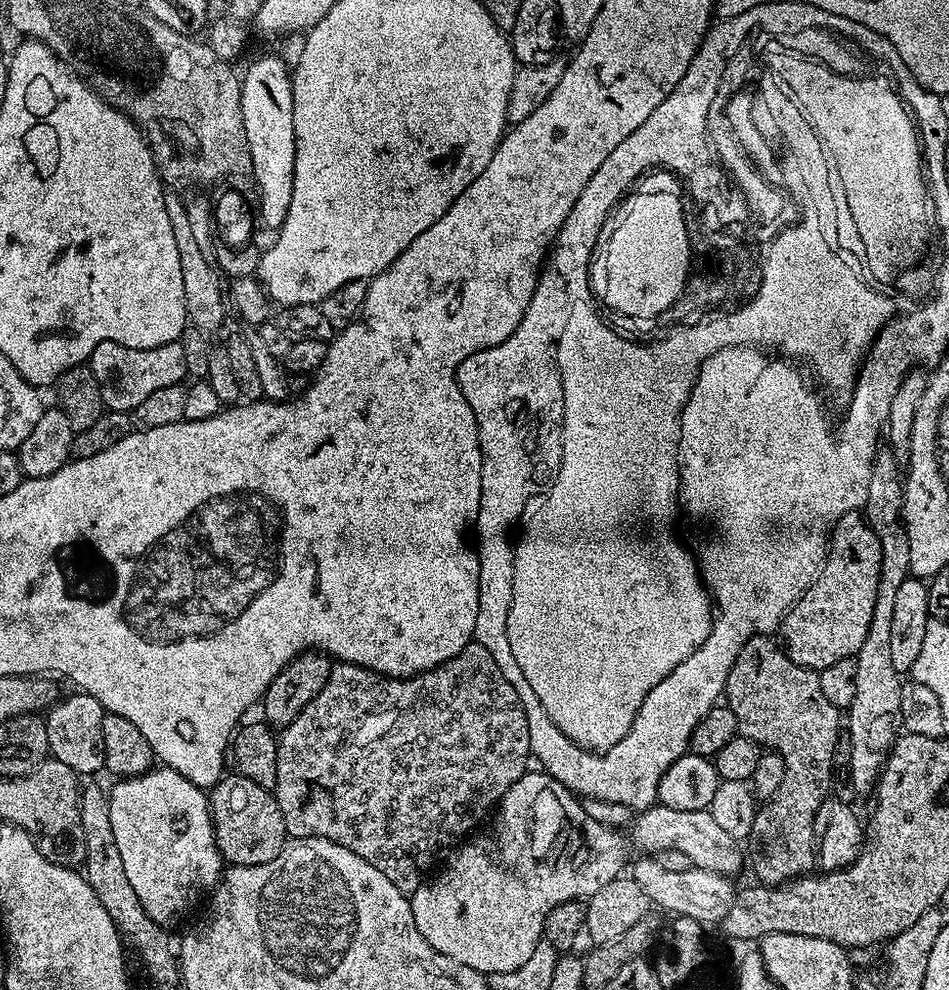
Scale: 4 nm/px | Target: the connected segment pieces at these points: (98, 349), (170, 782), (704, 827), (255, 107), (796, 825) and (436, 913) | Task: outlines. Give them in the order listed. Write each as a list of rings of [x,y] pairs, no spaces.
[[[98,342],[92,355],[88,357],[87,366],[102,390],[102,402],[107,411],[132,413],[154,390],[181,383],[188,376],[186,358],[182,346],[177,342],[153,348],[131,348],[118,342]]]
[[[163,766],[153,767],[147,772],[143,772],[140,776],[130,776],[120,778],[115,781],[112,792],[107,793],[108,797],[108,813],[110,814],[110,826],[114,826],[114,842],[118,842],[118,854],[122,854],[122,866],[126,869],[126,879],[130,881],[130,886],[134,890],[134,894],[138,894],[138,902],[142,902],[142,906],[146,910],[146,914],[154,923],[161,926],[168,926],[175,916],[180,916],[188,908],[188,903],[195,896],[200,896],[204,891],[215,889],[216,885],[222,879],[222,873],[225,871],[226,864],[220,855],[216,839],[214,838],[214,830],[212,829],[212,811],[208,808],[208,796],[205,789],[199,788],[194,782],[190,782],[182,774],[178,774],[172,768]]]
[[[655,803],[650,808],[643,809],[631,821],[632,840],[641,848],[644,854],[655,854],[661,848],[679,850],[690,858],[693,868],[714,871],[729,878],[735,877],[740,867],[745,867],[746,856],[740,853],[741,845],[706,810],[680,810],[671,809],[662,803]]]
[[[279,55],[264,56],[261,60],[256,60],[248,68],[248,73],[243,73],[242,83],[240,85],[240,101],[242,102],[242,122],[246,126],[246,138],[252,151],[252,176],[256,184],[260,187],[260,210],[258,206],[258,216],[264,224],[271,230],[278,230],[282,222],[286,222],[286,213],[290,210],[290,194],[294,194],[294,158],[296,157],[296,135],[294,134],[294,98],[292,97],[292,78],[289,65],[284,62]]]
[[[762,635],[746,641],[724,687],[726,706],[734,714],[737,733],[765,749],[777,752],[786,762],[786,778],[782,778],[782,786],[778,786],[774,795],[757,807],[750,837],[750,868],[752,864],[760,879],[757,881],[764,886],[786,884],[813,871],[814,818],[833,791],[832,763],[836,760],[836,743],[842,740],[842,712],[822,694],[819,671],[798,666],[798,662],[791,660],[774,640],[771,635]]]
[[[543,770],[532,771],[525,771],[524,776],[518,778],[518,782],[514,782],[514,786],[510,786],[510,790],[504,795],[504,799],[500,801],[498,811],[495,813],[495,816],[497,815],[496,821],[492,824],[492,836],[490,833],[484,832],[481,836],[473,835],[467,842],[461,843],[447,857],[447,860],[449,859],[448,868],[442,869],[440,873],[438,873],[439,871],[435,873],[435,876],[437,875],[436,881],[432,885],[428,885],[428,882],[421,883],[420,887],[410,896],[414,926],[418,926],[418,934],[422,934],[422,938],[426,938],[426,942],[430,942],[430,946],[434,946],[434,950],[454,958],[454,962],[462,962],[462,966],[470,966],[474,970],[485,974],[517,970],[518,966],[522,966],[526,962],[526,958],[530,957],[534,948],[541,942],[546,914],[550,914],[550,910],[554,910],[554,906],[571,900],[584,900],[598,894],[598,890],[602,890],[602,886],[606,886],[606,882],[617,880],[623,873],[620,871],[623,870],[624,863],[626,863],[626,868],[630,860],[630,857],[628,858],[628,844],[619,836],[621,833],[617,829],[590,818],[586,814],[583,803],[566,786],[562,786],[562,782],[555,780],[549,772]]]

